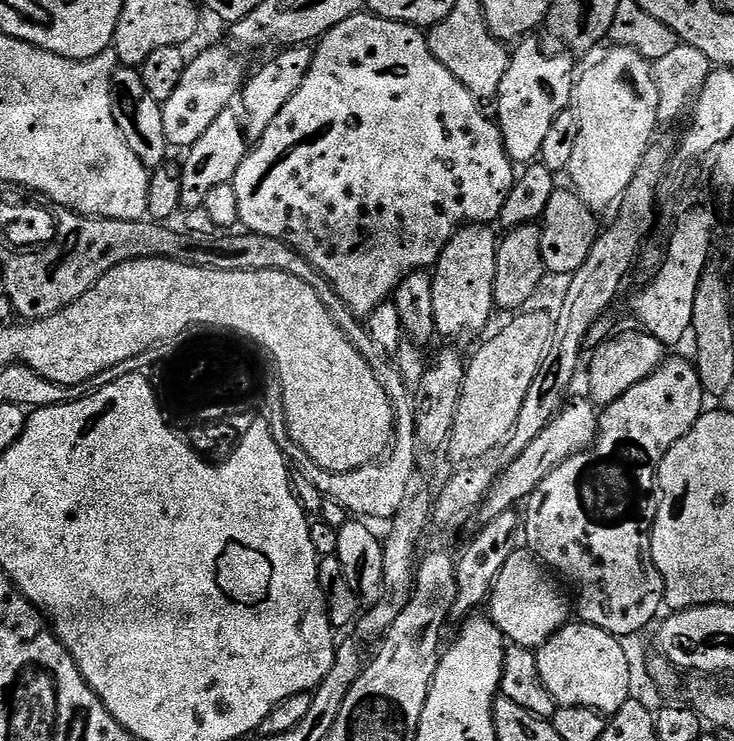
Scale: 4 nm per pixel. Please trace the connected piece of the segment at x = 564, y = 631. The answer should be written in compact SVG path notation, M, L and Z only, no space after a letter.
M569 622L559 628L541 648L535 649L538 674L542 674L542 682L546 682L546 690L550 690L557 705L590 706L609 718L618 710L622 710L622 706L626 706L633 692L632 664L628 661L627 650L620 644L623 643L617 637L598 626L583 622Z

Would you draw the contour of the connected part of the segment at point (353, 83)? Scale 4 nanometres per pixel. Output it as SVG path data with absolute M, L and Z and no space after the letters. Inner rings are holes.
M361 14L359 16L351 16L346 18L346 22L338 22L338 26L334 26L334 30L330 30L325 36L321 36L315 45L312 54L312 65L306 74L306 78L302 82L302 86L298 86L298 90L290 98L290 102L286 102L286 106L282 106L282 114L278 114L278 118L274 118L274 122L270 122L270 127L266 129L266 134L262 134L260 140L255 141L254 147L244 157L242 166L238 166L236 177L232 179L234 186L234 194L238 194L238 214L240 215L240 224L247 231L254 234L262 234L266 238L278 238L278 242L289 244L295 248L297 252L302 253L304 257L311 262L322 275L330 281L334 286L334 290L342 298L342 302L346 302L346 306L352 310L357 318L367 318L372 311L382 303L385 303L395 293L396 287L400 285L401 278L408 272L418 272L421 270L431 269L442 254L442 250L446 250L446 242L452 237L453 232L457 228L466 224L486 224L491 225L493 222L499 221L500 211L506 202L506 198L512 189L512 183L516 181L518 172L512 163L512 159L508 157L506 146L502 142L502 134L500 133L500 125L490 122L490 116L483 112L481 101L476 99L474 94L470 94L470 90L466 90L466 86L462 86L462 82L458 82L458 78L454 78L454 74L450 74L450 70L446 70L446 66L442 66L442 62L438 62L438 58L434 58L434 54L430 54L430 46L428 45L428 37L421 29L402 22L394 22L387 20L381 16L371 14Z

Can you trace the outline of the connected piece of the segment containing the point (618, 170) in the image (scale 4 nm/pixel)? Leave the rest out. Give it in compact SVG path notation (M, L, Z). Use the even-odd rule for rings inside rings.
M619 46L610 47L608 53L597 64L592 64L584 73L575 77L572 85L571 111L578 118L578 143L574 145L574 155L570 158L566 176L572 179L571 187L587 208L611 209L619 201L626 186L634 178L646 150L653 144L656 128L660 124L658 116L658 88L655 85L653 65L642 53Z

